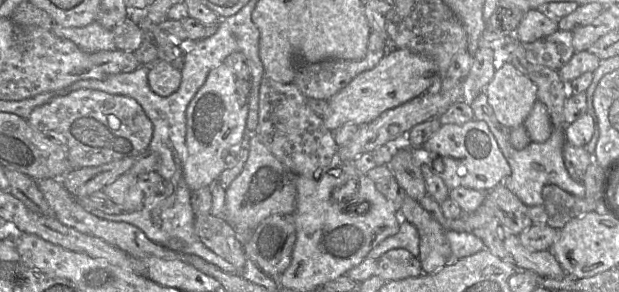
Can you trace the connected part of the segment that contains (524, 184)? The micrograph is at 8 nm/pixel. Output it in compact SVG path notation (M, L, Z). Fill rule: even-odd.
M480 93L470 104L475 120L486 122L490 131L494 135L498 146L507 160L511 173L501 184L510 190L527 207L541 205L542 189L545 185L556 185L562 190L583 198L585 197L585 187L583 182L574 181L565 168L563 158L563 147L566 143L564 131L561 128L554 128L551 136L542 143L531 142L523 149L516 149L510 143L510 128L500 124L495 117L492 107L487 101L486 94Z

